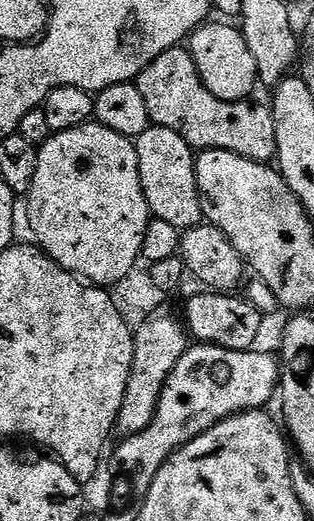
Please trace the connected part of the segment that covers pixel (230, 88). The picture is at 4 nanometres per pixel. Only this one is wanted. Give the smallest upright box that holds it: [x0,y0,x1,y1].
[186,22,258,100]

